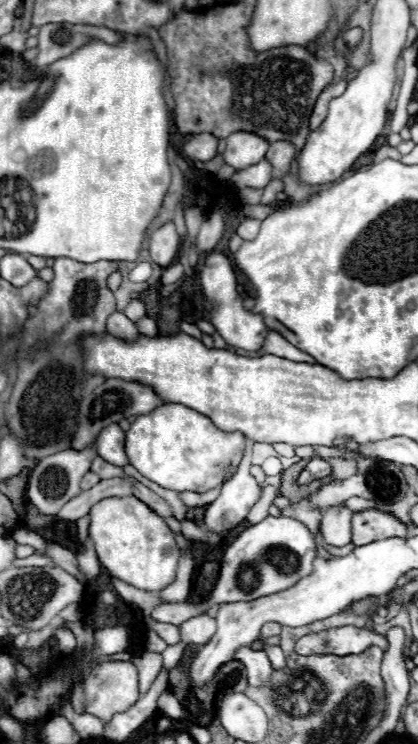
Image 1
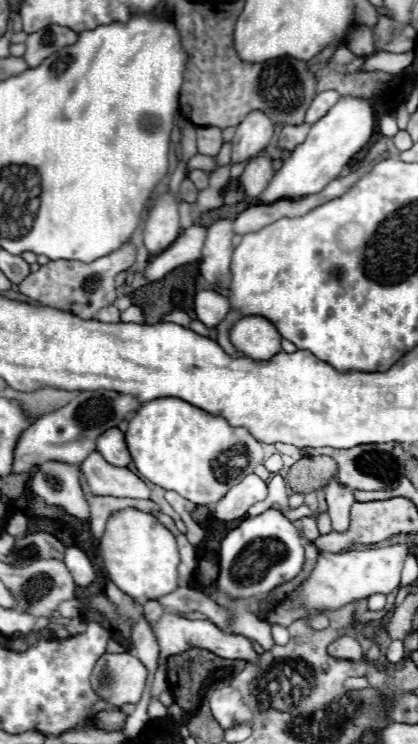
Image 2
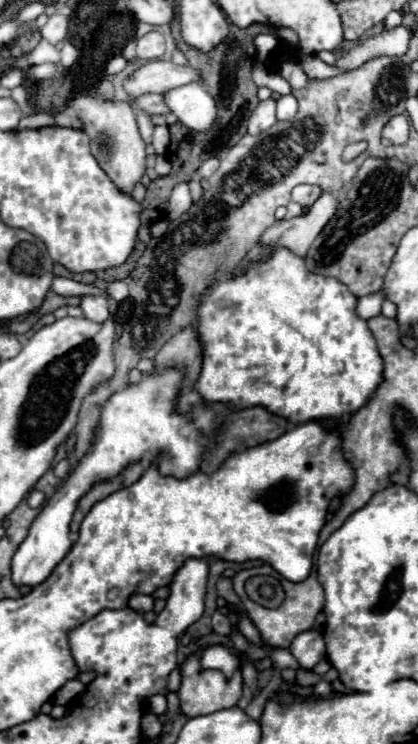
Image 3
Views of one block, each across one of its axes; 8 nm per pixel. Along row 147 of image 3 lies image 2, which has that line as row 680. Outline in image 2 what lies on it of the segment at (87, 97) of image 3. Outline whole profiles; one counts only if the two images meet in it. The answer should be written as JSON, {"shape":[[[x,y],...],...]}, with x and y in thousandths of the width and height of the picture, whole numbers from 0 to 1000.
{"shape":[[[254,876],[225,895],[220,925],[244,941],[287,952],[335,941],[349,909],[354,903],[325,882]]]}

